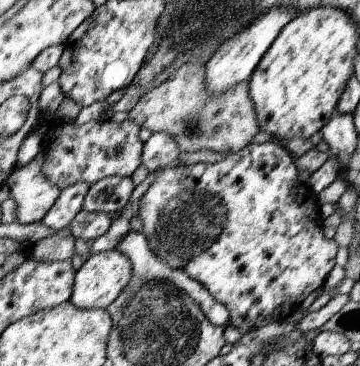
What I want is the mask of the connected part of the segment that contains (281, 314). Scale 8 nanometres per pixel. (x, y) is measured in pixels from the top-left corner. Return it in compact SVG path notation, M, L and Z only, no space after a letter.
M153 132L148 141L144 143L142 151L142 163L148 170L148 177L151 182L147 191L138 201L138 214L136 219L141 220L142 234L147 236L150 250L161 258L171 269L183 269L183 271L194 280L197 280L212 296L221 302L229 312L229 323L241 334L248 334L252 330L257 330L270 323L283 322L285 319L300 307L302 302L320 286L323 286L330 270L336 265L336 252L338 244L336 241L327 239L324 236L324 218L322 217L319 194L314 192L310 185L302 182L298 176L298 164L285 146L280 146L278 142L272 142L272 138L263 144L248 144L240 152L229 155L220 162L178 164L180 147L170 134L166 132Z

